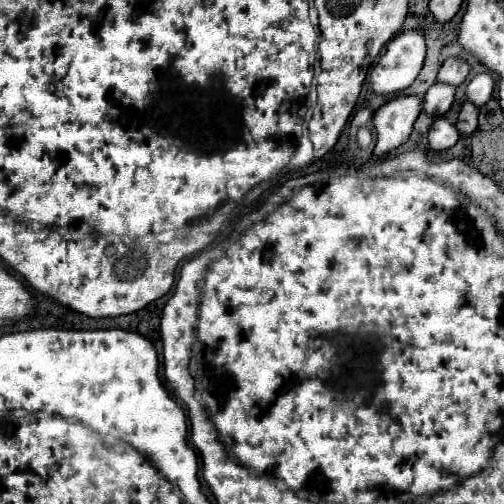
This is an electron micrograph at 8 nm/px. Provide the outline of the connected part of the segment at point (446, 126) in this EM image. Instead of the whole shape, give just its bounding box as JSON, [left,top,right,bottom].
[429,116,459,150]

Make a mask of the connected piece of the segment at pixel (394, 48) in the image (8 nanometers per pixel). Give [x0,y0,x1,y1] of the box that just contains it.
[371,30,425,94]

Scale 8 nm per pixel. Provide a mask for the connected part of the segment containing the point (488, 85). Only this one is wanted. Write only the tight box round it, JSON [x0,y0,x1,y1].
[467,72,495,106]

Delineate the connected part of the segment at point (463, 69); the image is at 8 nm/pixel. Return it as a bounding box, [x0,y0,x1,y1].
[437,58,471,86]

